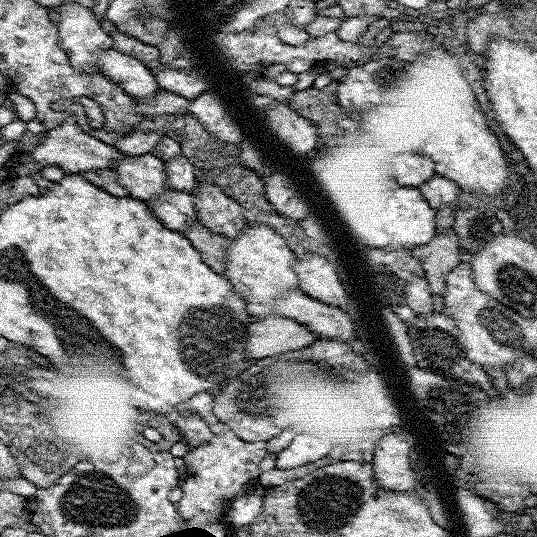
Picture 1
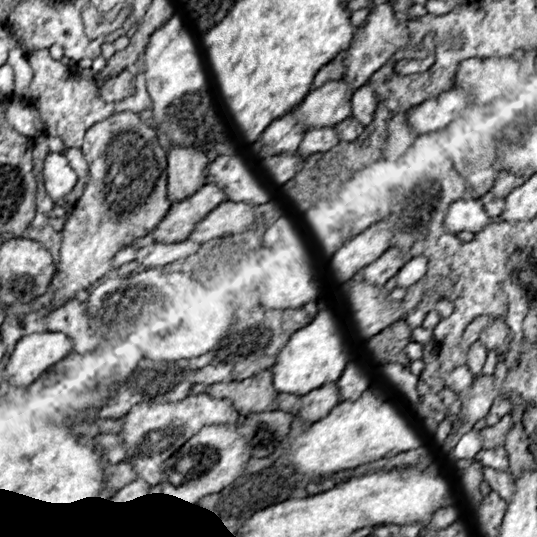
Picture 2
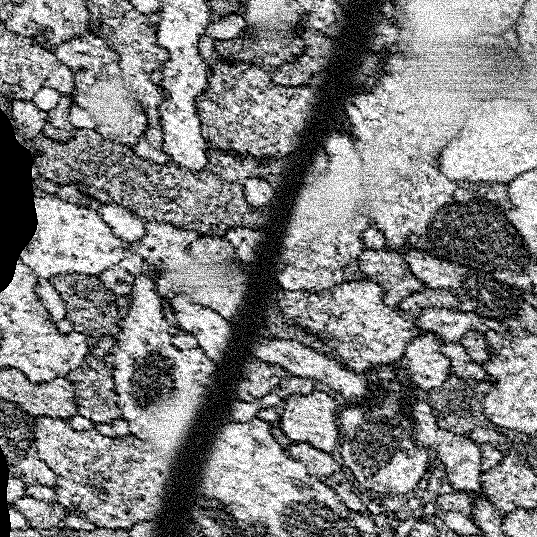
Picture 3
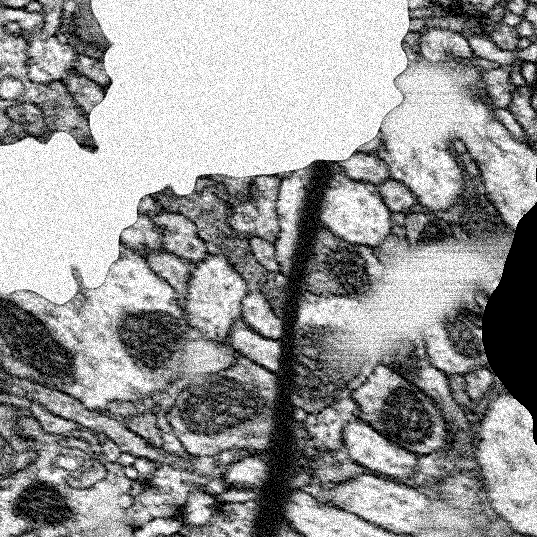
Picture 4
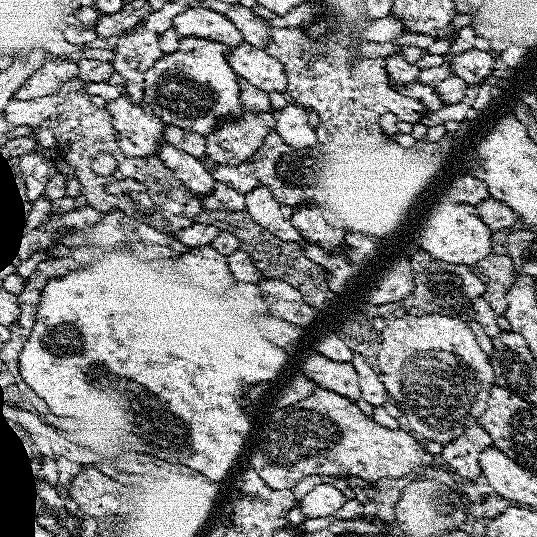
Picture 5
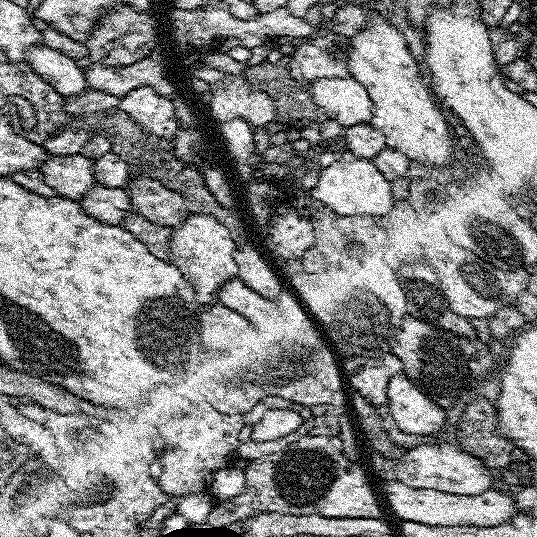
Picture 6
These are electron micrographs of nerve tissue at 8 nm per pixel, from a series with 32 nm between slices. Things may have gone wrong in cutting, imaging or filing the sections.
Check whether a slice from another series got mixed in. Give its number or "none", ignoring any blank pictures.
3

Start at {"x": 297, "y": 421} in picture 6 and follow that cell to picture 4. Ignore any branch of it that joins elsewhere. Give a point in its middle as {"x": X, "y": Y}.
{"x": 251, "y": 472}

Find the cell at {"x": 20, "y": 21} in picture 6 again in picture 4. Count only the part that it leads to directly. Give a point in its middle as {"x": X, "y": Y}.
{"x": 49, "y": 62}

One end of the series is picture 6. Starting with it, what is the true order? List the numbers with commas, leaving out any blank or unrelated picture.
6, 1, 2, 5, 4

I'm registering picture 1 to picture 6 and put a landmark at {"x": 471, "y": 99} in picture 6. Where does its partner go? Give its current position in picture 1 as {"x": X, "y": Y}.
{"x": 526, "y": 126}

